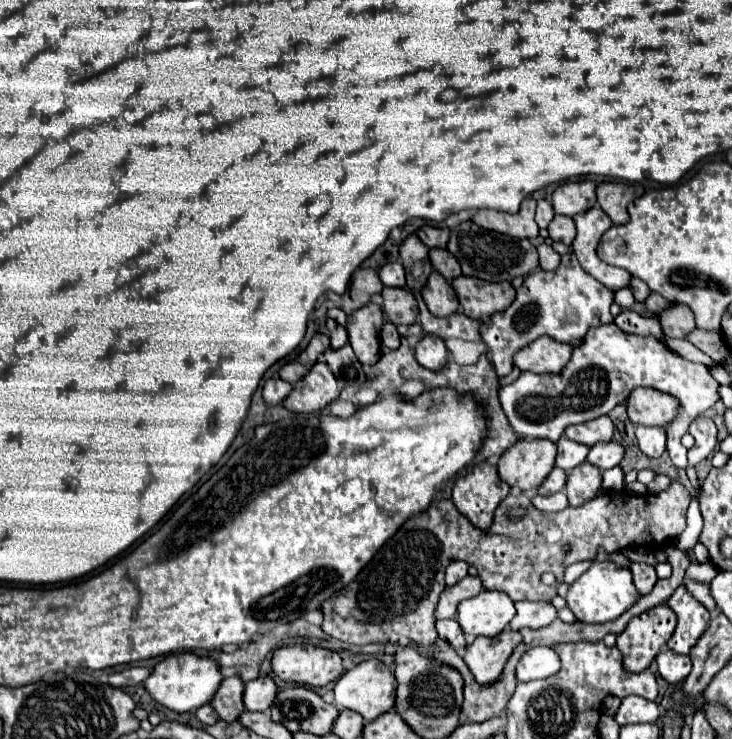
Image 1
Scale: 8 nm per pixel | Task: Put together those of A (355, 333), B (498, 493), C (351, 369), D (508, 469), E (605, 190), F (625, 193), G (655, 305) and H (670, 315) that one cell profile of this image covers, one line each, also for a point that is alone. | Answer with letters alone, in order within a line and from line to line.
A
B
C
D
E F
G
H

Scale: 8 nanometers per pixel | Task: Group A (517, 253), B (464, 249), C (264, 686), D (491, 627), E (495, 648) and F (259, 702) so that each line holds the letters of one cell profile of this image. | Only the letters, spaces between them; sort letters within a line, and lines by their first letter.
A B
C F
D
E

